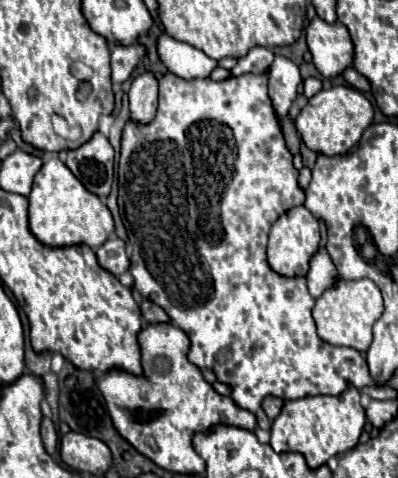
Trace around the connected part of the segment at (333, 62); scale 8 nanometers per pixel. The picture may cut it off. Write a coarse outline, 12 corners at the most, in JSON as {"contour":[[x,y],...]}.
{"contour":[[314,16],[306,44],[322,76],[352,64],[354,46],[344,24]]}

